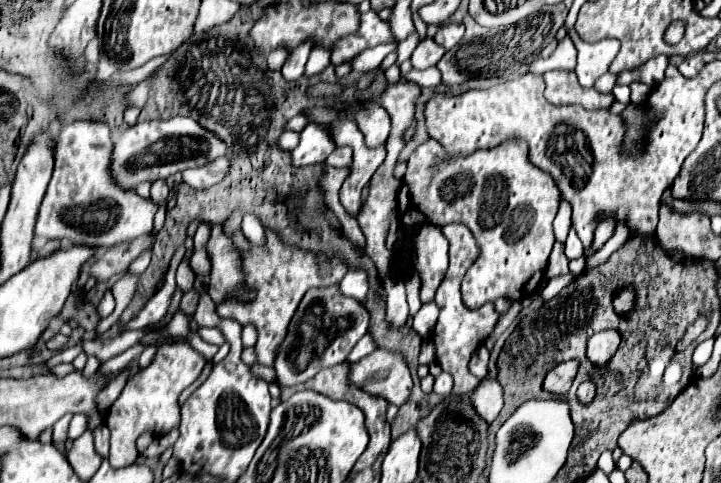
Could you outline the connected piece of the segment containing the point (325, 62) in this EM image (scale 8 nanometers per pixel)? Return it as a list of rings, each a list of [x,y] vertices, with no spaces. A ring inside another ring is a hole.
[[[313,48],[305,66],[304,76],[311,77],[321,73],[330,65],[331,53],[324,48]]]

